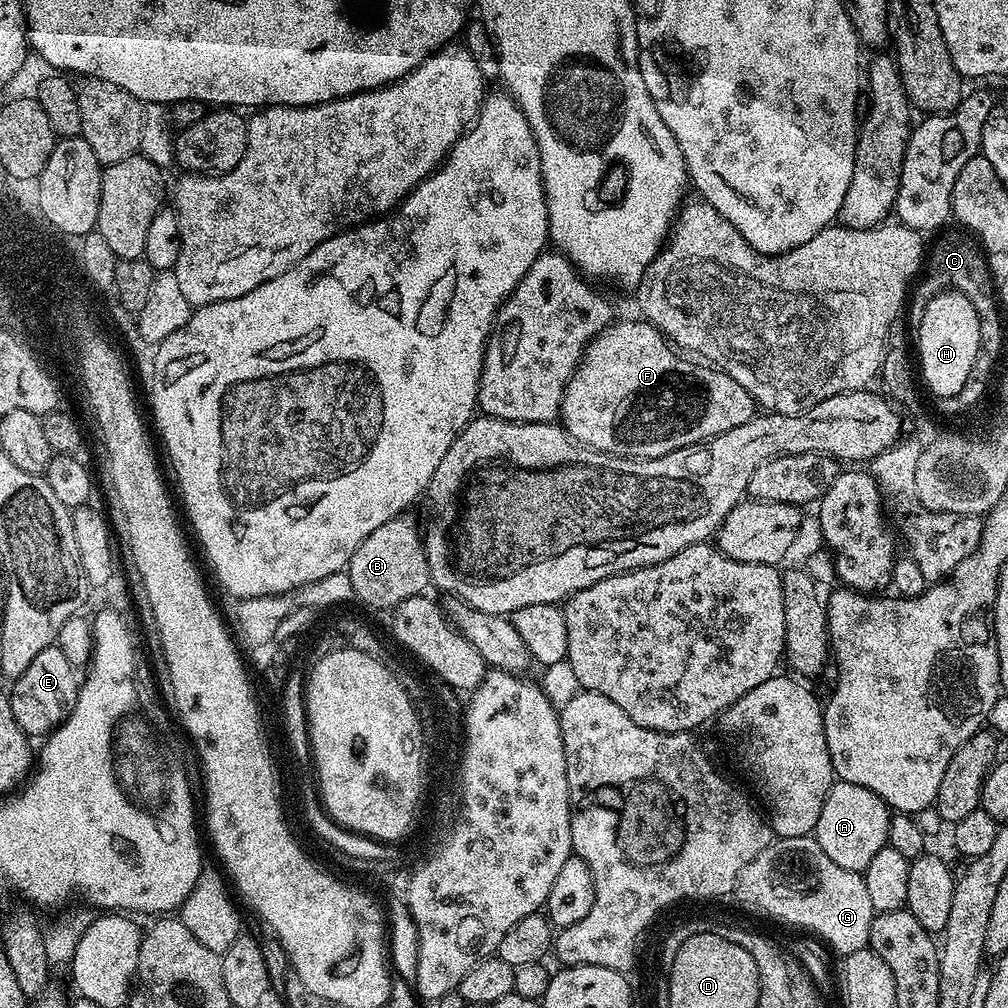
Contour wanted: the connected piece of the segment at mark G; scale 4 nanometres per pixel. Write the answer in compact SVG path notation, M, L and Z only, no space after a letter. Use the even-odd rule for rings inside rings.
M815 835L773 839L772 844L766 846L766 850L762 850L762 854L758 854L758 858L746 866L746 870L742 870L734 896L746 907L764 916L773 916L792 928L805 928L805 933L819 938L833 953L840 952L841 957L869 947L874 913L864 877L859 872L842 870L838 862L830 862L830 858L826 858L826 850L818 846ZM795 852L800 856L808 856L809 866L816 871L816 885L809 892L804 888L787 888L776 881L780 876L779 864L783 862L784 856L792 856Z

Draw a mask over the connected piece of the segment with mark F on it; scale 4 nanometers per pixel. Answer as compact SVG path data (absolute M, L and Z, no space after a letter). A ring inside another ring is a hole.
M643 318L635 319L617 319L615 322L609 324L608 327L602 329L589 342L588 349L584 352L584 359L580 361L580 365L576 368L576 373L572 375L570 382L566 386L564 397L560 403L559 419L562 421L562 427L577 442L585 444L588 448L610 454L611 456L626 456L638 460L649 460L650 458L658 458L662 454L670 454L674 450L685 448L691 444L702 444L705 440L714 438L718 434L726 434L726 430L734 430L734 426L742 426L742 422L750 422L750 418L757 415L758 405L756 401L752 399L750 393L742 390L742 386L738 386L738 382L734 382L734 378L730 378L727 374L717 370L715 367L705 366L703 363L681 354L655 326L649 324Z

